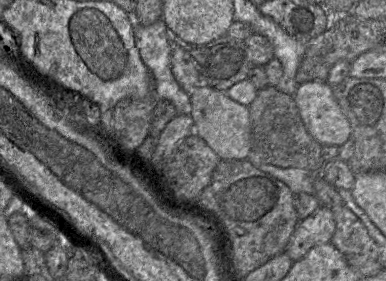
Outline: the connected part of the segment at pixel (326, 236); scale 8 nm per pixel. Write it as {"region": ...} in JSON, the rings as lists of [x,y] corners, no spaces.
{"region":[[[321,205],[297,224],[285,248],[293,262],[302,259],[314,246],[331,242],[336,229],[332,210]]]}

